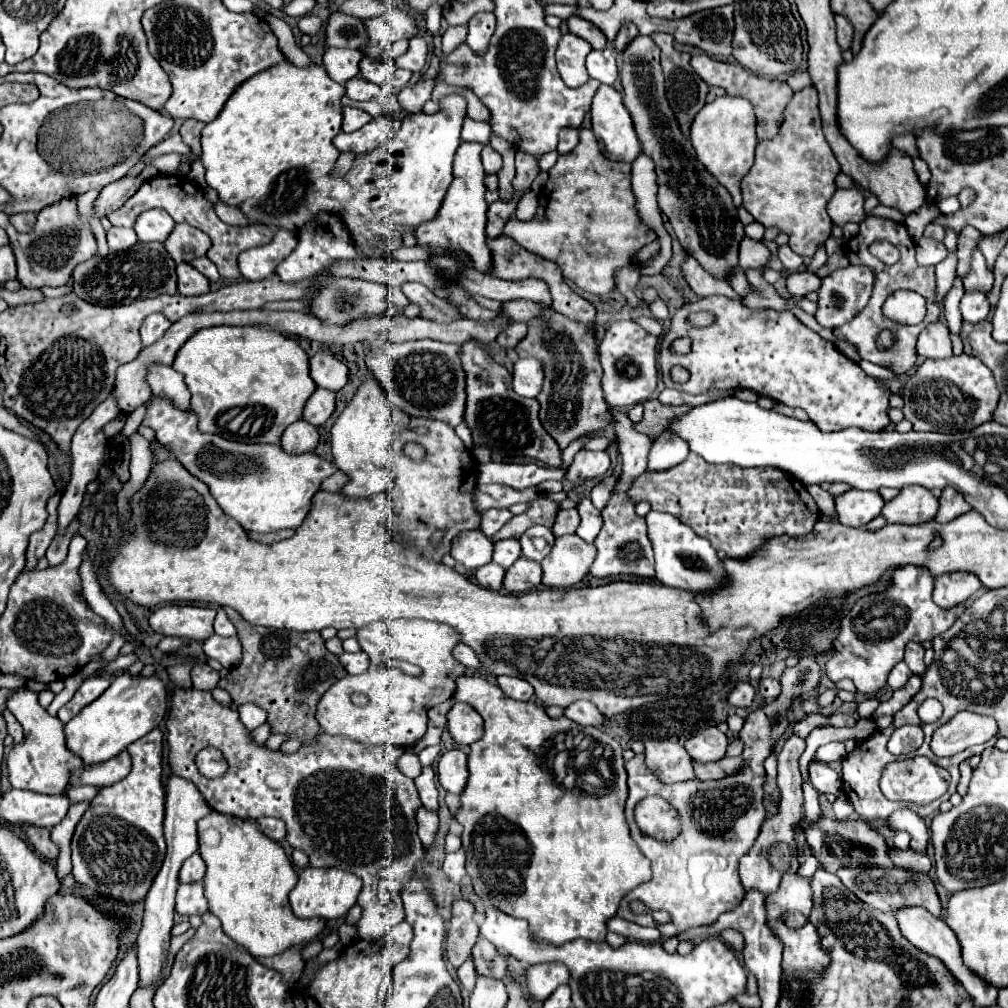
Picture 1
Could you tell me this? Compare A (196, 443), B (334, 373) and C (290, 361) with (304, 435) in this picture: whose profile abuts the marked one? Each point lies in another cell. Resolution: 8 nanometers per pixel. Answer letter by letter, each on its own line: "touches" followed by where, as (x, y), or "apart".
A: touches (294, 453)
B: apart
C: touches (286, 427)

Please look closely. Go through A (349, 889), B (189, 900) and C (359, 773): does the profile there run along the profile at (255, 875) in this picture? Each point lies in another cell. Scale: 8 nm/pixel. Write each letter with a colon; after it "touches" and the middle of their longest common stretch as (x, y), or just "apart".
A: touches (291, 906)
B: touches (205, 895)
C: touches (233, 816)

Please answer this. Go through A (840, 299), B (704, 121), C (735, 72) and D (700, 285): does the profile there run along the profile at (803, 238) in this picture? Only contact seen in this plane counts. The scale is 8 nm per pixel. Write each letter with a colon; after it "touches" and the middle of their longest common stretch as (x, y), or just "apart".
A: apart
B: touches (747, 172)
C: touches (781, 122)
D: apart

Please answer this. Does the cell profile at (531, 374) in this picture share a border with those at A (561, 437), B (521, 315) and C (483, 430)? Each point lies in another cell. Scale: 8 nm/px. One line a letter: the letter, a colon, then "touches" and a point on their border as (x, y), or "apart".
A: touches (542, 370)
B: apart
C: touches (518, 393)

